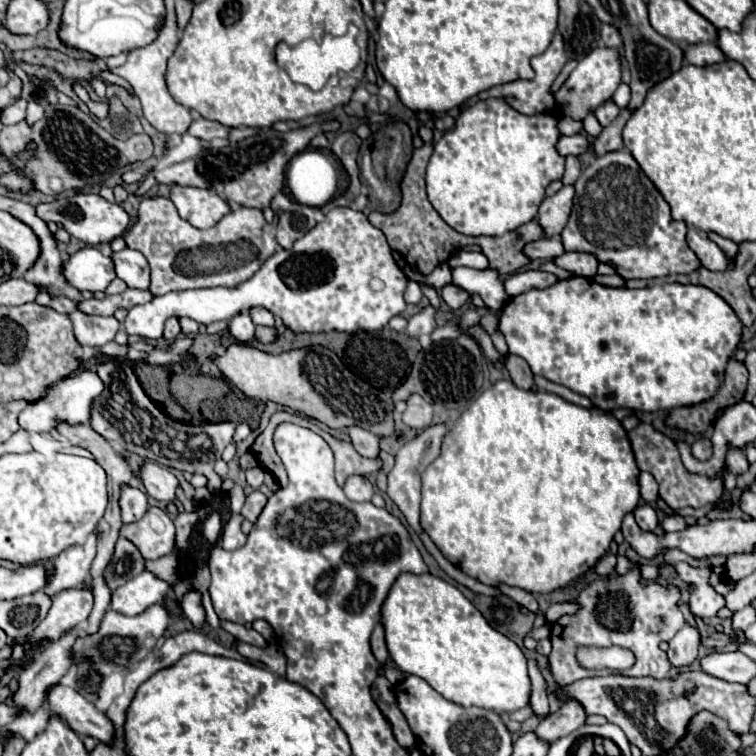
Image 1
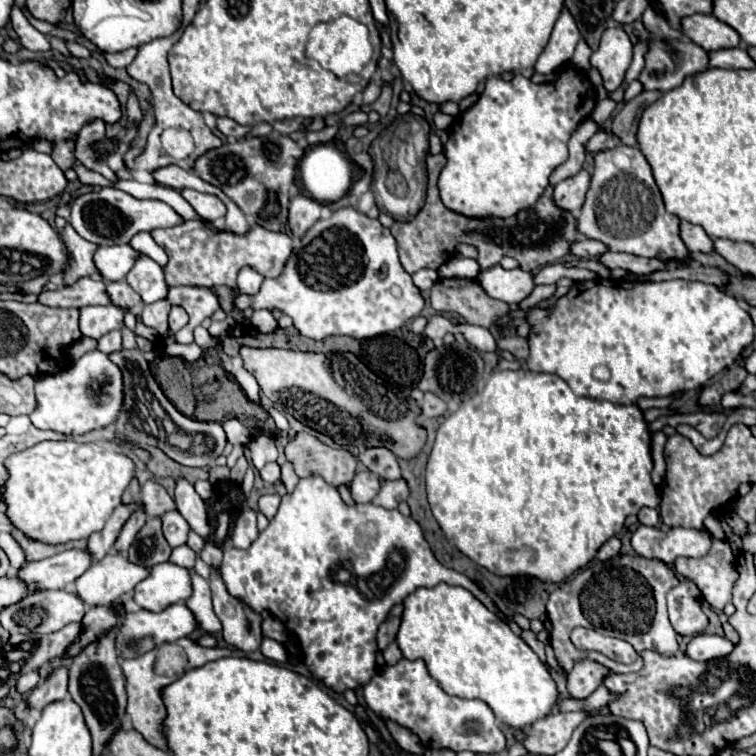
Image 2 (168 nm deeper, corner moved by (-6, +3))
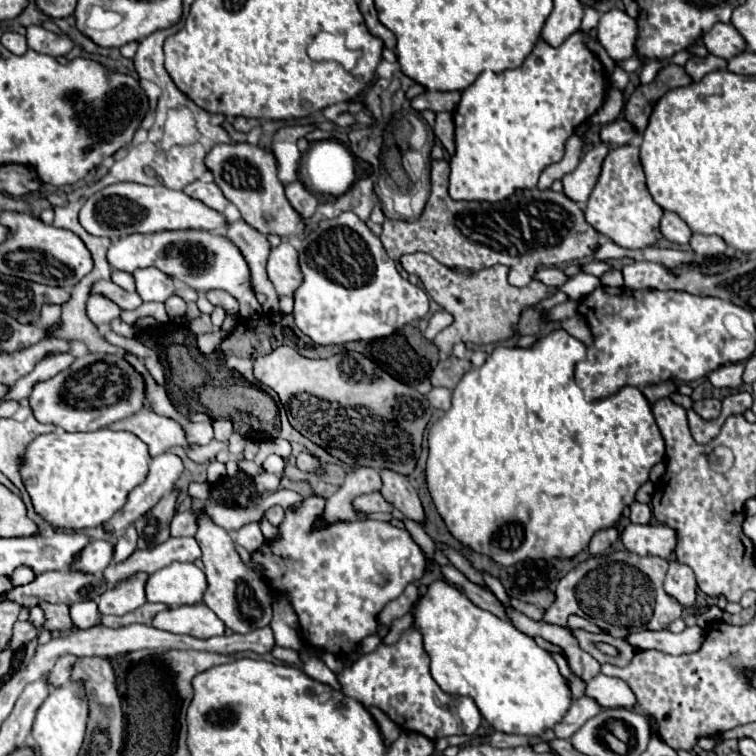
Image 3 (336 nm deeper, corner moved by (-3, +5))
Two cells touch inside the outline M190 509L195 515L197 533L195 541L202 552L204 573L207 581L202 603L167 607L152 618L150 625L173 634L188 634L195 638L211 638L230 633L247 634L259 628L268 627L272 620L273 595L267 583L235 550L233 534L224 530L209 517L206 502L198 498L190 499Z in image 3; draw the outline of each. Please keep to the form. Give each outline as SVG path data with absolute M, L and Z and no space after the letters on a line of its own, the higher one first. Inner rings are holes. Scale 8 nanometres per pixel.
M198 498L190 499L190 509L195 515L197 533L195 541L202 552L204 573L207 581L202 603L205 603L215 615L223 621L227 632L237 635L247 634L259 628L268 627L272 620L273 595L267 583L246 562L240 558L235 550L233 534L224 530L209 517L206 502Z
M205 603L167 607L158 612L151 626L173 634L188 634L195 638L211 638L227 634L223 621Z

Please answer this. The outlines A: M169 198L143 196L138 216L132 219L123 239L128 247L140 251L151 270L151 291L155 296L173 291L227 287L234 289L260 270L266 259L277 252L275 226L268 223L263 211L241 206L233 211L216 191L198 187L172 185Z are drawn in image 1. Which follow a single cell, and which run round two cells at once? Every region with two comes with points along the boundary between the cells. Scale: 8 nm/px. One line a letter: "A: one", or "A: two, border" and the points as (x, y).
A: two, border (169, 197), (177, 212), (198, 228), (212, 226), (228, 212), (232, 211)

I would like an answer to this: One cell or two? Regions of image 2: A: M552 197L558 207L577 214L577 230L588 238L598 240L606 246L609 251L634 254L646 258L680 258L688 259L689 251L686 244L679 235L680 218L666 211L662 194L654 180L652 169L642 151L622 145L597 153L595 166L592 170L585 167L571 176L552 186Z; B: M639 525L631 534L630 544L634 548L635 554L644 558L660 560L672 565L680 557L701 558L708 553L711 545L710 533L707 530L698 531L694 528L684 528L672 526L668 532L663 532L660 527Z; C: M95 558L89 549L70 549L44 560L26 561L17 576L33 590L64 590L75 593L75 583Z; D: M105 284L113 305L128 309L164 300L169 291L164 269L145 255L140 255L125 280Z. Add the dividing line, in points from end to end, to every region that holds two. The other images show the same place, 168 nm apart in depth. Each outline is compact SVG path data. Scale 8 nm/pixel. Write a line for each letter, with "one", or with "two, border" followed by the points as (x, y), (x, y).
A: two, border (591, 170), (589, 187), (579, 212)
B: one
C: one
D: two, border (125, 279), (137, 293), (142, 304)

